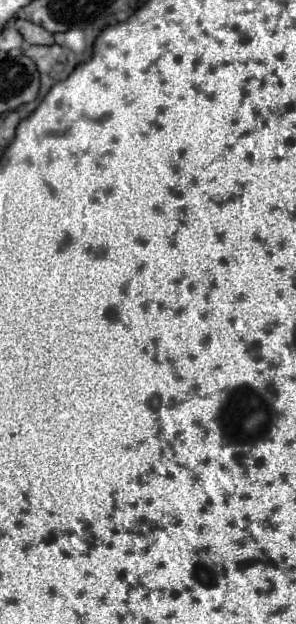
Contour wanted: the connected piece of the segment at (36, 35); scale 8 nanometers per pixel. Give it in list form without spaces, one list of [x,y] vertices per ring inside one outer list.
[[[16,20],[16,28],[28,44],[54,44],[54,36],[28,20]]]

